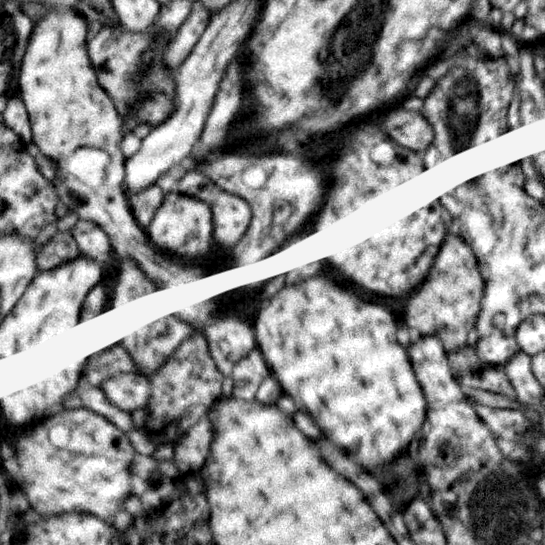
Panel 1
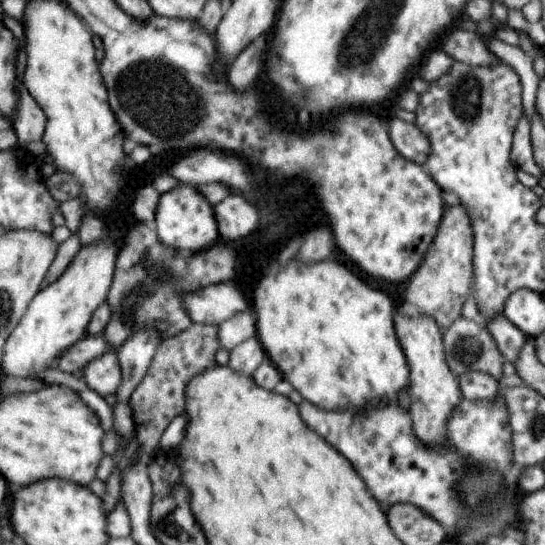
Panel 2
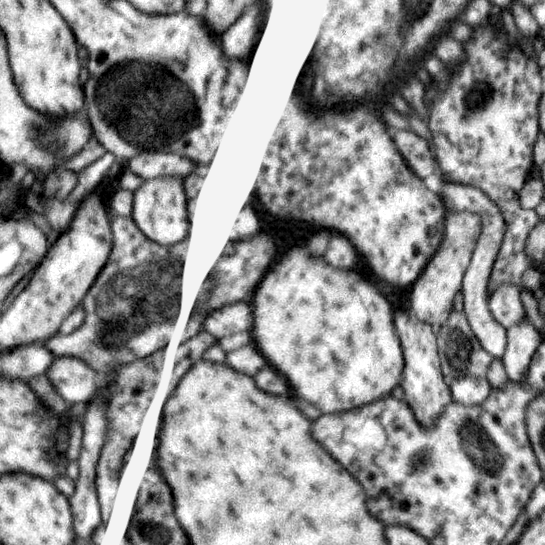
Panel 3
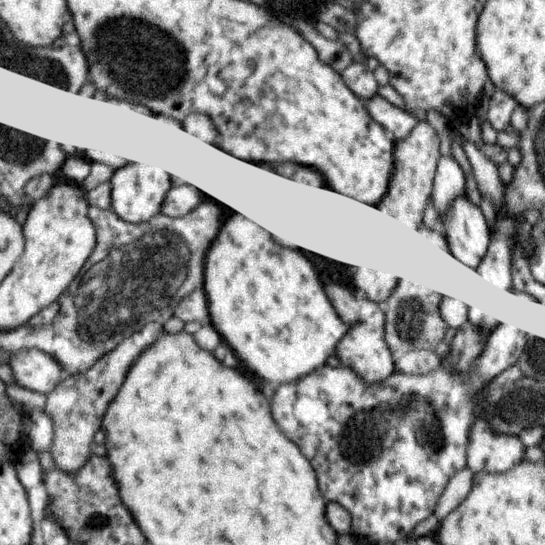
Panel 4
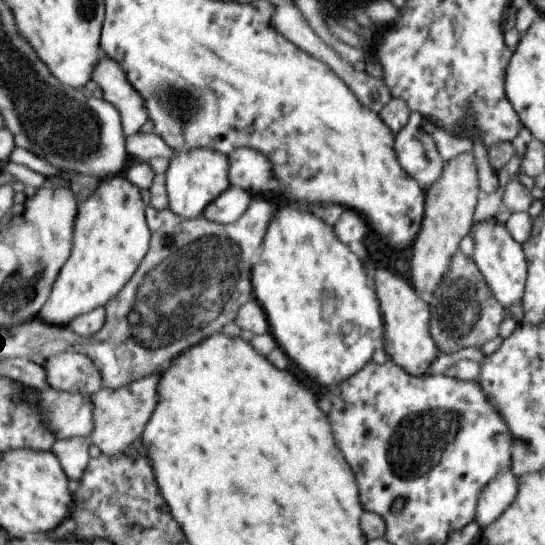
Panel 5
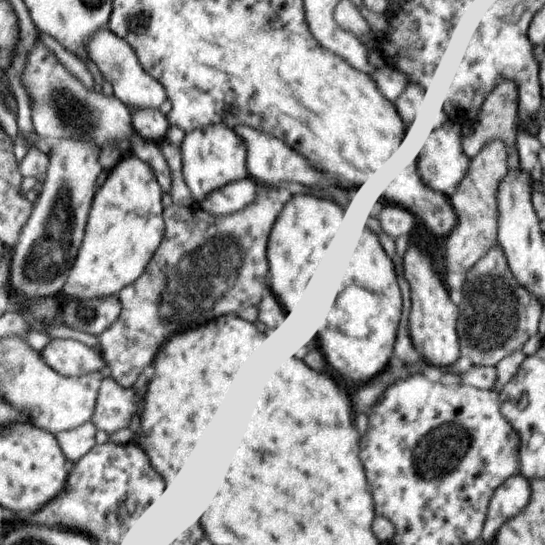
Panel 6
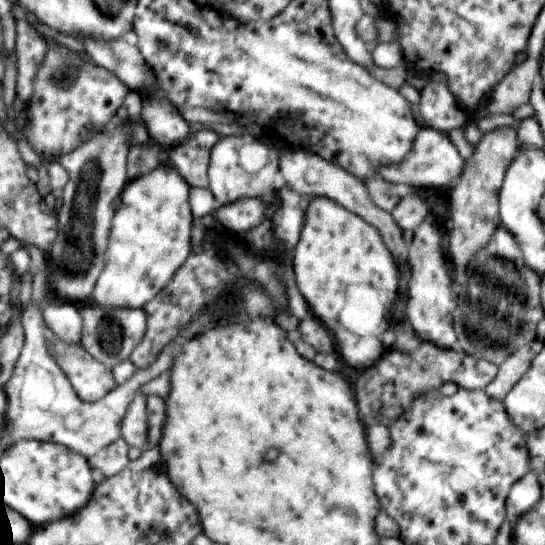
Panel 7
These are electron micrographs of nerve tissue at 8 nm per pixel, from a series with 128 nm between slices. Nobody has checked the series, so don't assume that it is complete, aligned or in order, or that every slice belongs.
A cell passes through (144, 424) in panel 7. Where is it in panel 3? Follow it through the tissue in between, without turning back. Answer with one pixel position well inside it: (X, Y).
(134, 399)

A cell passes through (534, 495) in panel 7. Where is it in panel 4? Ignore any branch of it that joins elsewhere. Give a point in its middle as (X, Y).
(461, 483)

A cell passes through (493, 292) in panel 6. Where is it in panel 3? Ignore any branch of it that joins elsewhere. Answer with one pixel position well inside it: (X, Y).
(459, 352)

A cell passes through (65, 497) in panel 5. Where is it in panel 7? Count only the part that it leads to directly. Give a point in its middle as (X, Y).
(47, 482)

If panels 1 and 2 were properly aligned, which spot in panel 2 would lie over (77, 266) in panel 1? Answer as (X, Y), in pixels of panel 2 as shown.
(82, 279)

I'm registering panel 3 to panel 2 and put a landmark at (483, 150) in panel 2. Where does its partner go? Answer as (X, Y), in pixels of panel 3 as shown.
(496, 168)

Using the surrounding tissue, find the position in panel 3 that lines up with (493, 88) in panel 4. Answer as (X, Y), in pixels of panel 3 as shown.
(544, 157)

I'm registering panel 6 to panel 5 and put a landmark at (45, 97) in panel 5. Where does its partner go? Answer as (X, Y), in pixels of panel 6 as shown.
(62, 83)

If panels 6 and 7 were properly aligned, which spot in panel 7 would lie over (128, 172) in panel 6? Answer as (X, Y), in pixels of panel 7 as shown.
(152, 188)

